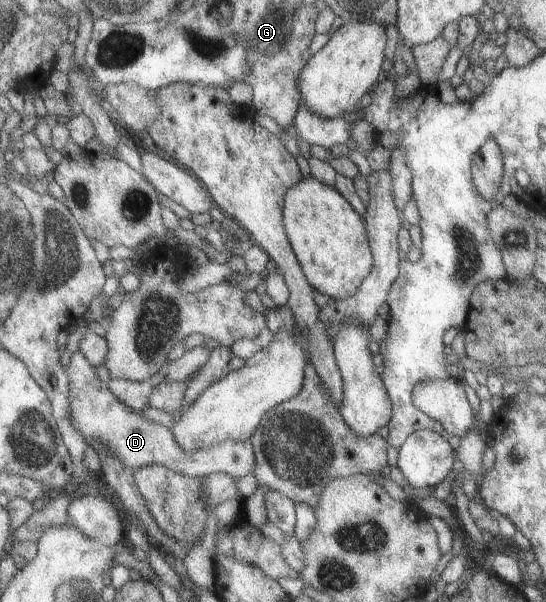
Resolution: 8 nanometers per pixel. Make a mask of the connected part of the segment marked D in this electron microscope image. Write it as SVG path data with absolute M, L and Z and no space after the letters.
M82 350L72 353L65 369L70 387L70 420L94 451L106 446L112 456L118 456L134 470L157 463L190 478L202 478L211 473L232 474L238 478L252 474L255 470L256 456L248 440L228 440L213 448L188 452L178 444L170 427L147 420L142 412L134 412L130 406L126 406L112 392L108 382L98 378L95 369Z

